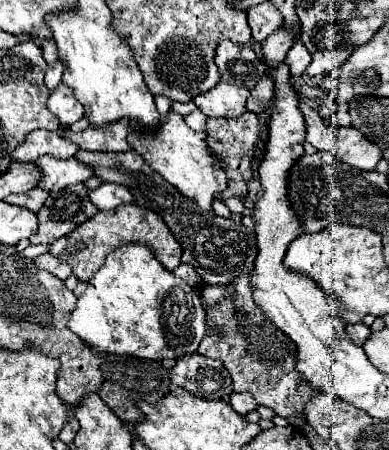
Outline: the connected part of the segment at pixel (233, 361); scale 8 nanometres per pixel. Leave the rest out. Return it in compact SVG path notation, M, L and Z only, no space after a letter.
M249 275L237 277L233 283L235 297L219 303L209 311L209 325L221 329L225 337L217 339L217 335L213 335L213 329L209 329L197 353L223 361L225 369L233 377L233 391L249 391L255 397L257 405L271 407L281 417L299 415L305 403L313 397L313 389L305 379L299 379L299 373L295 369L295 349L287 341L287 337L283 337L283 333L279 333L279 329L271 325L271 321L263 321L263 313L255 305L251 295Z

